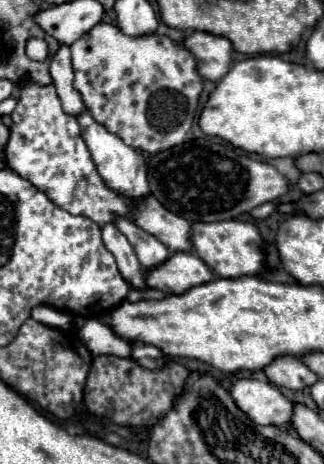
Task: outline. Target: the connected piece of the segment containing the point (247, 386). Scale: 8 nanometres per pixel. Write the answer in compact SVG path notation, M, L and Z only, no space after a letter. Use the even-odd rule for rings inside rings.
M244 378L232 386L230 394L236 406L260 426L280 426L290 422L292 402L270 382Z

